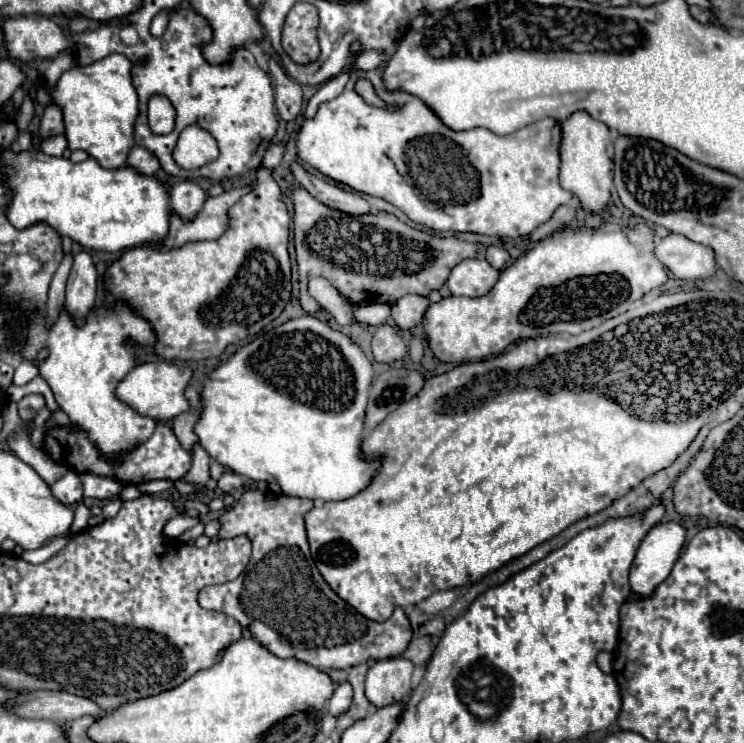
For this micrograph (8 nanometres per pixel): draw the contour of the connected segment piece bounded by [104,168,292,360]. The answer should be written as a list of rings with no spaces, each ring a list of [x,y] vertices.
[[[268,168],[258,170],[256,188],[232,206],[228,224],[228,230],[218,240],[188,242],[176,250],[158,250],[150,246],[126,250],[124,256],[106,270],[106,288],[118,300],[126,300],[136,310],[136,314],[140,314],[154,326],[158,336],[154,352],[166,360],[208,358],[208,352],[212,350],[210,346],[222,348],[258,334],[282,314],[284,306],[290,300],[290,214]]]

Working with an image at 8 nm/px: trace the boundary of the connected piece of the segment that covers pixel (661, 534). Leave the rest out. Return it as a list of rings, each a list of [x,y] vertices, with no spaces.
[[[666,522],[666,524],[658,524],[654,526],[646,538],[642,540],[642,544],[636,550],[636,558],[634,564],[630,568],[630,590],[636,598],[648,598],[654,594],[654,590],[668,578],[682,546],[684,546],[684,528],[676,522]]]

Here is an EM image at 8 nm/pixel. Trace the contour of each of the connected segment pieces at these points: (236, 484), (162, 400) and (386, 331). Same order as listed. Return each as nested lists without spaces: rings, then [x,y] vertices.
[[[226,470],[226,472],[220,476],[220,480],[218,480],[218,488],[220,488],[222,492],[230,494],[230,492],[234,492],[234,490],[240,490],[240,488],[242,488],[242,480],[240,480],[240,476],[238,476],[236,472]]]
[[[144,362],[138,364],[116,388],[116,394],[122,402],[132,406],[134,410],[140,410],[140,414],[148,414],[160,422],[170,422],[178,414],[186,412],[190,408],[184,390],[192,378],[192,368],[178,366],[170,362]]]
[[[378,326],[376,334],[372,338],[372,352],[374,352],[376,362],[392,364],[392,362],[404,360],[408,346],[396,328]]]

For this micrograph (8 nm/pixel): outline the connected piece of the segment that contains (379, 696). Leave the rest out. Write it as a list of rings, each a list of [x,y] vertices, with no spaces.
[[[402,656],[386,658],[370,666],[366,674],[366,698],[376,706],[388,706],[410,694],[414,664]]]

